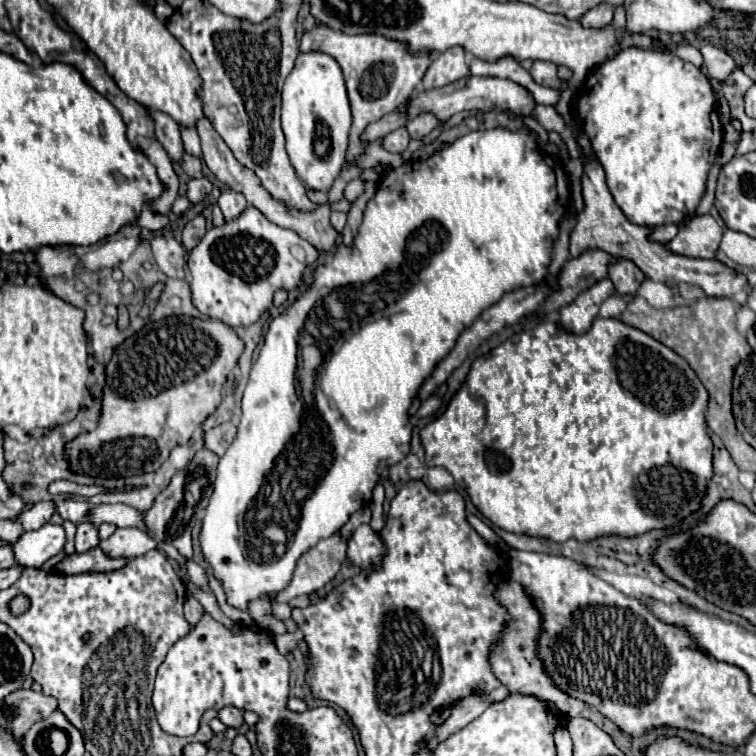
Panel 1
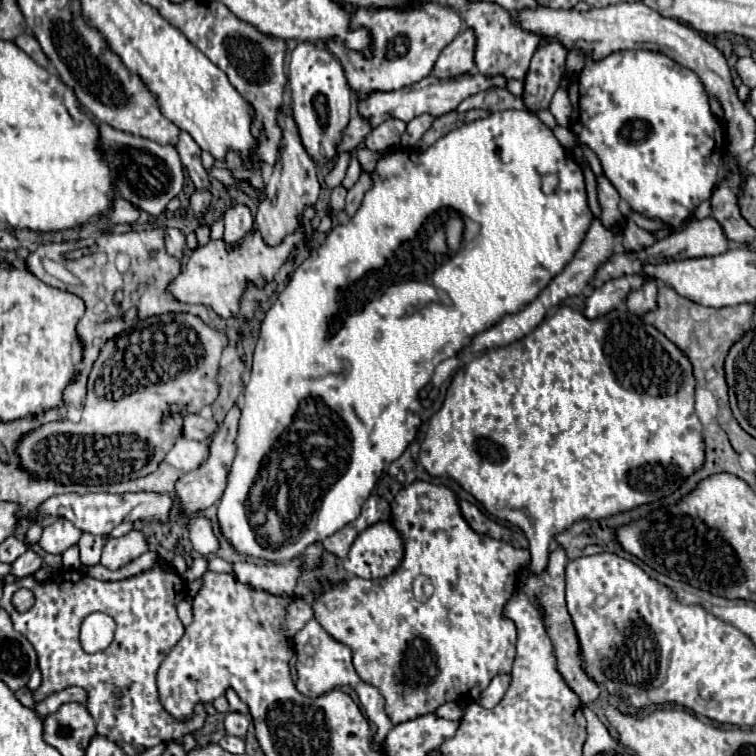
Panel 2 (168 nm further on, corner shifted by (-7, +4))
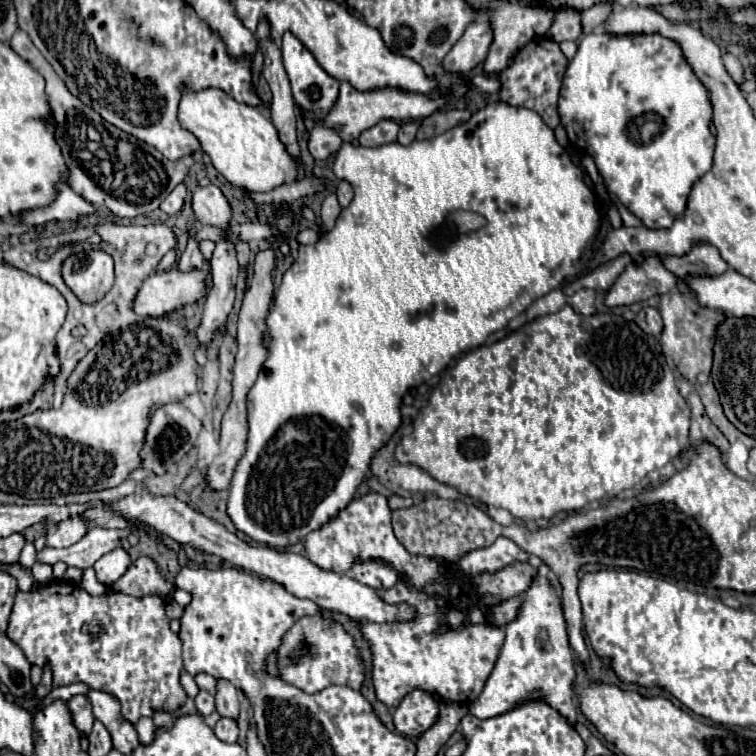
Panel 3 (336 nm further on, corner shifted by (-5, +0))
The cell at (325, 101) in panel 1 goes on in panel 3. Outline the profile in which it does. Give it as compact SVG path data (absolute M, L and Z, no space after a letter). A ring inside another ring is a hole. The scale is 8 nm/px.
M287 32L283 36L283 66L285 66L285 72L291 80L291 92L293 92L293 98L295 98L295 104L303 110L303 112L309 112L309 114L315 114L319 116L319 120L323 120L323 116L327 116L327 112L331 110L331 104L335 104L337 96L339 96L339 82L329 76L319 64L317 60L313 58L313 54L291 34Z

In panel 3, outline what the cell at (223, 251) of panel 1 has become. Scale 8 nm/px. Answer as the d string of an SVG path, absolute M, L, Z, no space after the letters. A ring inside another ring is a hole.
M173 268L169 272L153 274L143 282L133 308L141 316L161 316L163 312L195 304L207 296L209 278L211 272L205 268L193 268L191 272Z

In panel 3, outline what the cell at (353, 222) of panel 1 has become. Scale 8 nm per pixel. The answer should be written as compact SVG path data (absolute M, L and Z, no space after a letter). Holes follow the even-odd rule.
M343 180L343 182L339 182L337 198L339 198L341 208L347 208L347 204L351 204L351 200L353 200L353 188L351 188L351 184L347 184L345 180Z

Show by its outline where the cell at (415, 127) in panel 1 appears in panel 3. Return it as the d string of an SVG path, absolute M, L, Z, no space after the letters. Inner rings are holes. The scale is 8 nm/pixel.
M417 122L401 124L401 130L399 130L399 144L411 144L411 142L415 140L417 130L419 130L419 124L417 124Z

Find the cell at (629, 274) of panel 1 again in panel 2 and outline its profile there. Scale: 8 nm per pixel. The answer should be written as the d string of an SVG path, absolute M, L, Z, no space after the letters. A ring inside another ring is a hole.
M649 280L639 290L631 292L627 296L627 308L629 308L629 312L633 312L637 316L643 316L643 314L655 310L657 308L657 282Z

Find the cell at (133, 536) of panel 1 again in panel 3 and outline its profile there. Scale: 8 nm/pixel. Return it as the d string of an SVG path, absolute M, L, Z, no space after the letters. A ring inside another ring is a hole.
M121 546L115 548L113 552L101 556L95 562L95 572L97 572L97 580L105 586L111 586L115 580L119 580L119 576L123 576L123 572L129 568L131 564L131 556L127 550L123 550Z

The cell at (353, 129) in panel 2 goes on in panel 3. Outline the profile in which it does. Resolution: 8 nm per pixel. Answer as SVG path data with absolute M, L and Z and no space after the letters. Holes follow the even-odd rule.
M325 124L313 126L309 130L309 152L315 160L327 160L341 148L341 144L343 144L341 136L333 128L327 128Z

